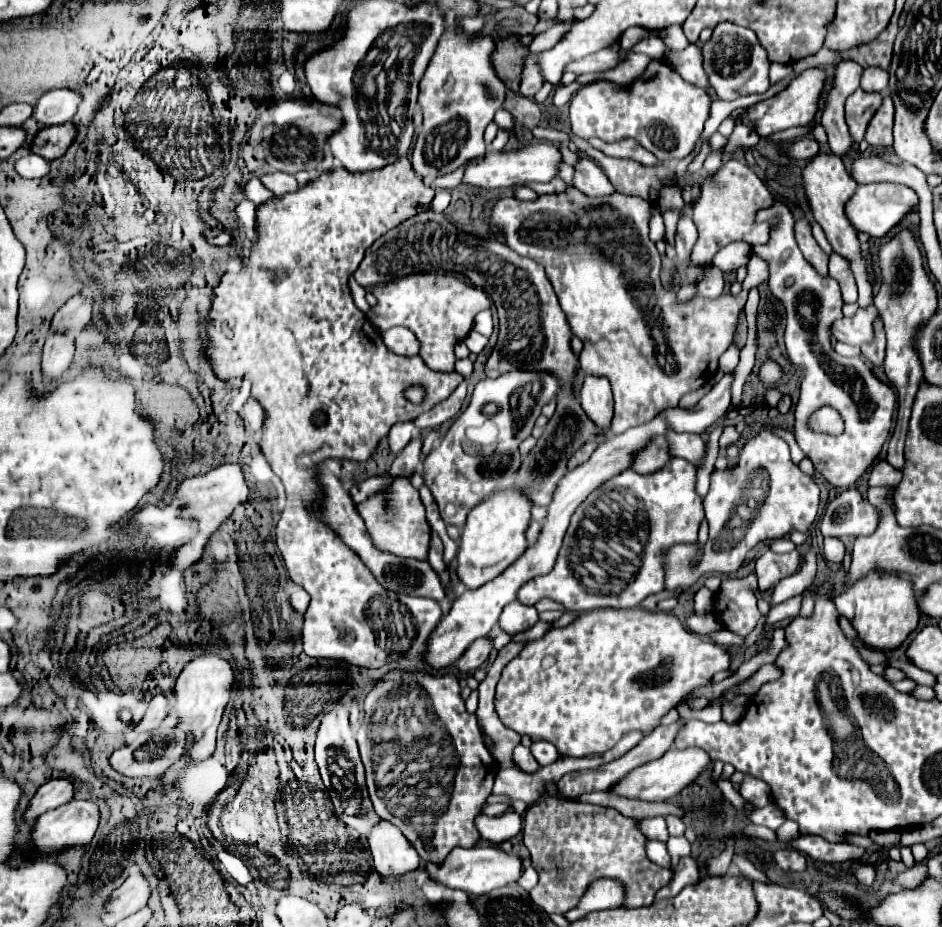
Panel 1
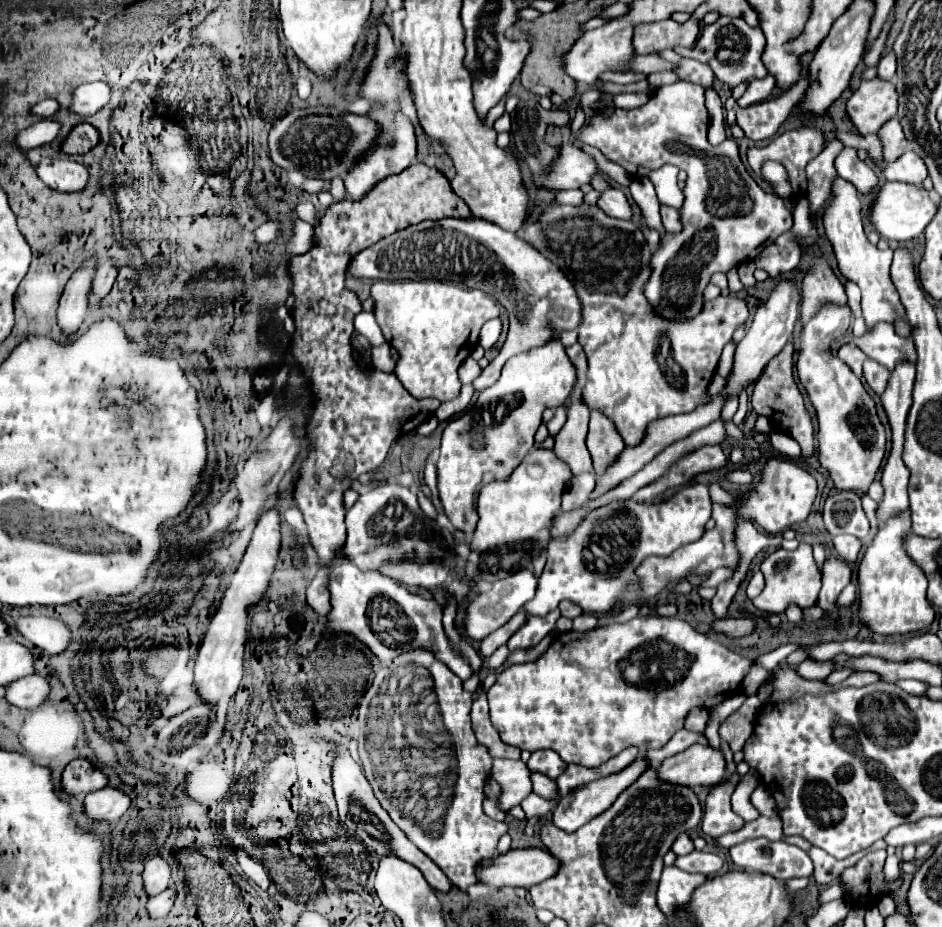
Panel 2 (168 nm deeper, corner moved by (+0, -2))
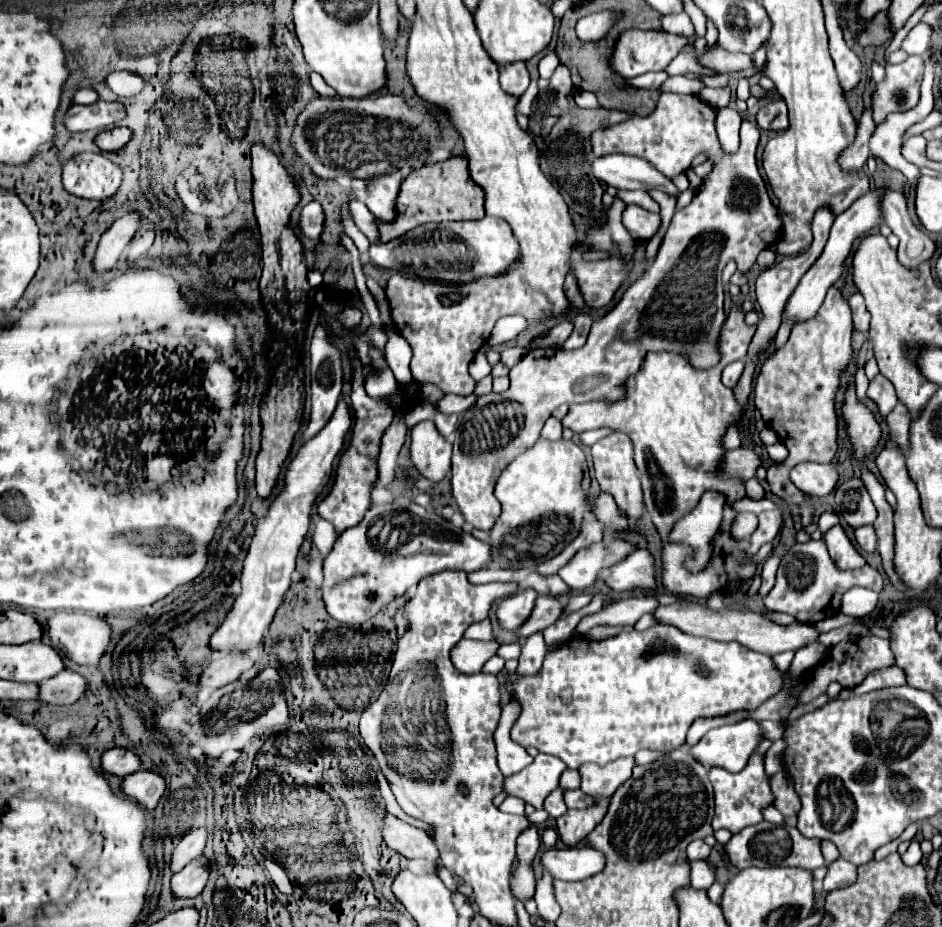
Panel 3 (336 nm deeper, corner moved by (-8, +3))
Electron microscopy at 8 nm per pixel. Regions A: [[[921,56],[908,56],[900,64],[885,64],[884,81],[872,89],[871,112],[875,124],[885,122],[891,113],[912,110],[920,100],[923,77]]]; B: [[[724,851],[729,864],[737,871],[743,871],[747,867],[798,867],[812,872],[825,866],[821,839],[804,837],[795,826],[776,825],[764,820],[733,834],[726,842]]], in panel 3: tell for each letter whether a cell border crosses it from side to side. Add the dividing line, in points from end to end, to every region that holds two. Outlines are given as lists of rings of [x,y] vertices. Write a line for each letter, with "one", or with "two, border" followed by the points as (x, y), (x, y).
A: one
B: one

